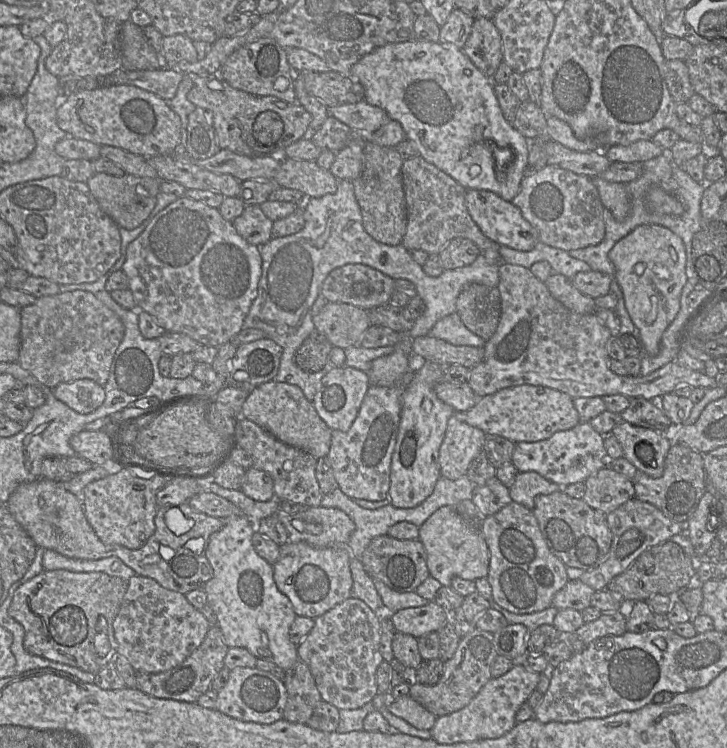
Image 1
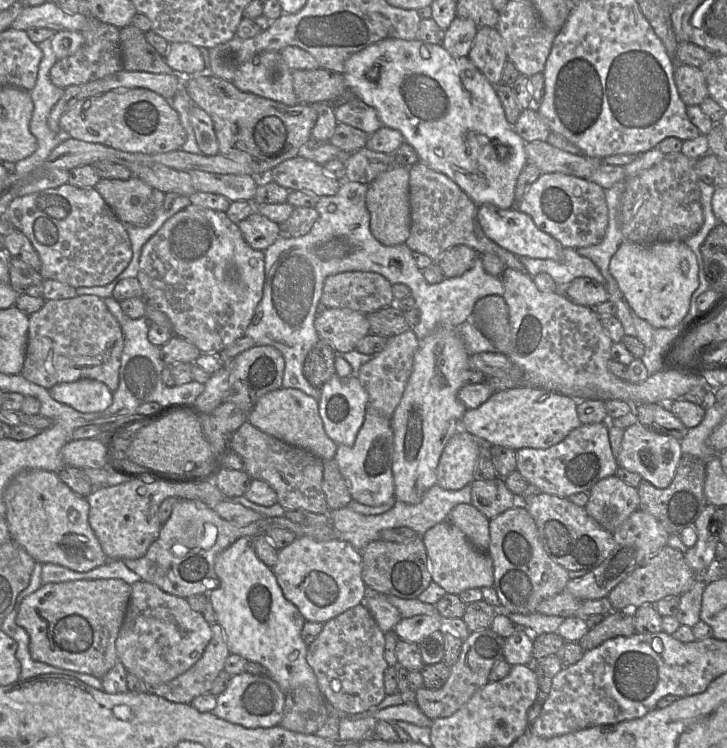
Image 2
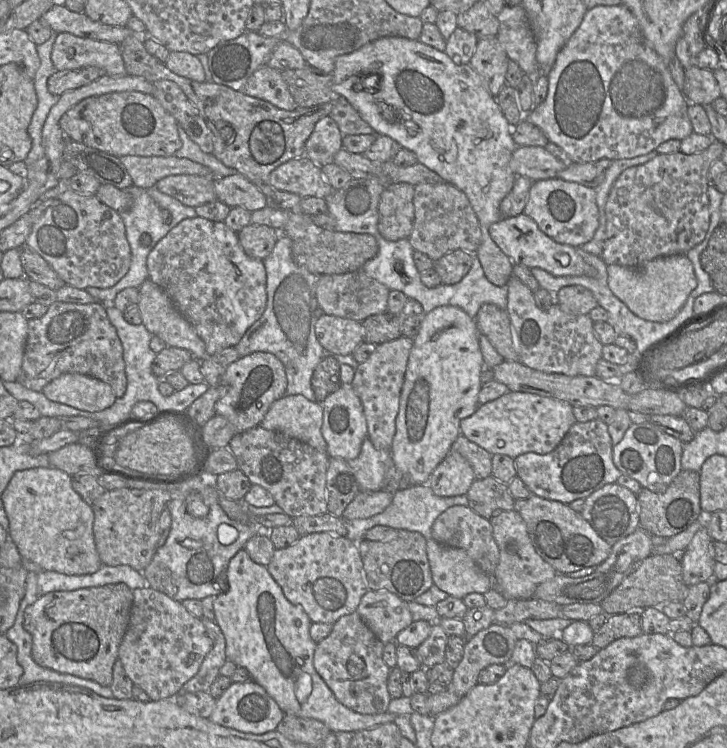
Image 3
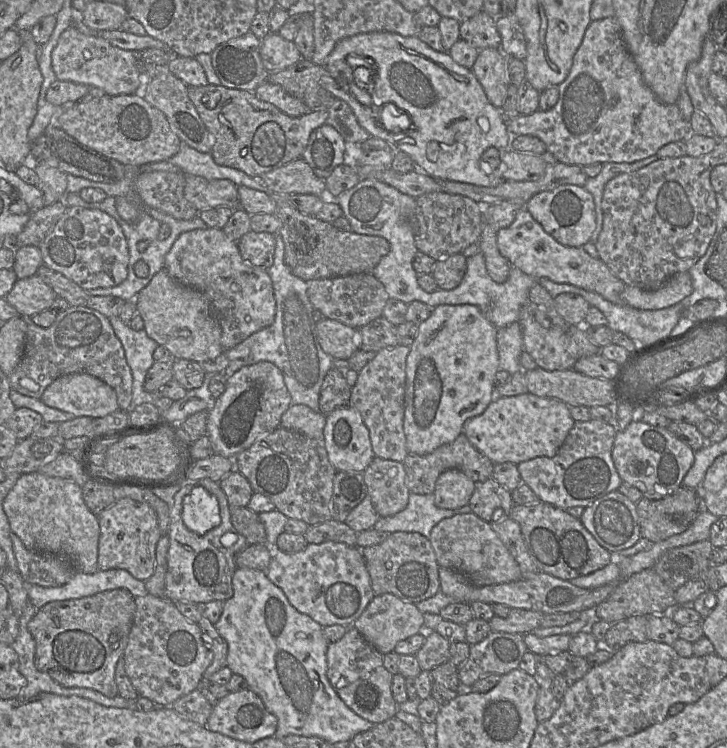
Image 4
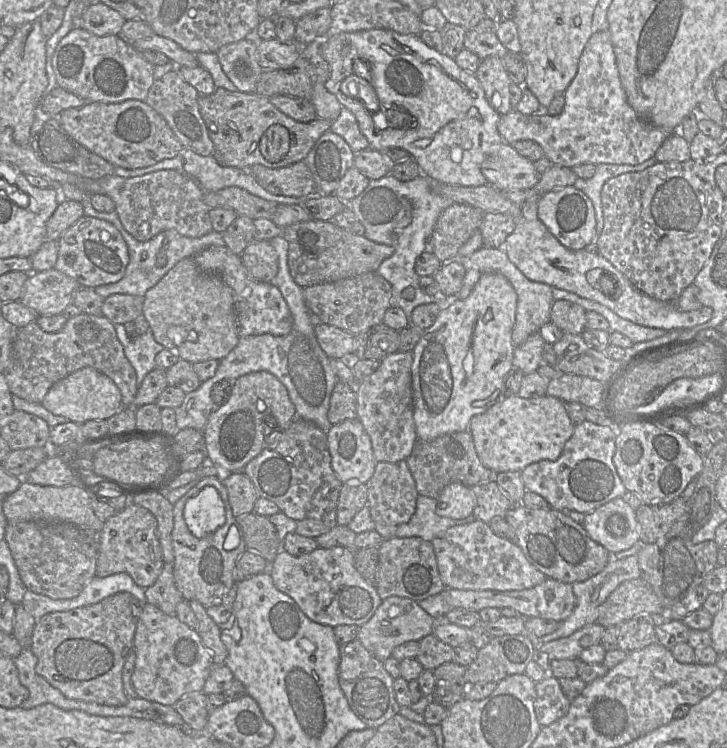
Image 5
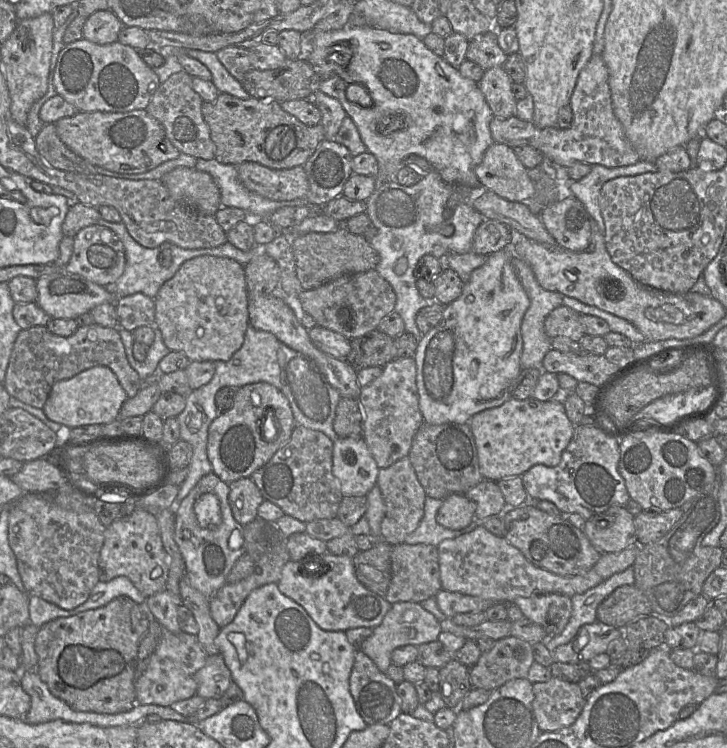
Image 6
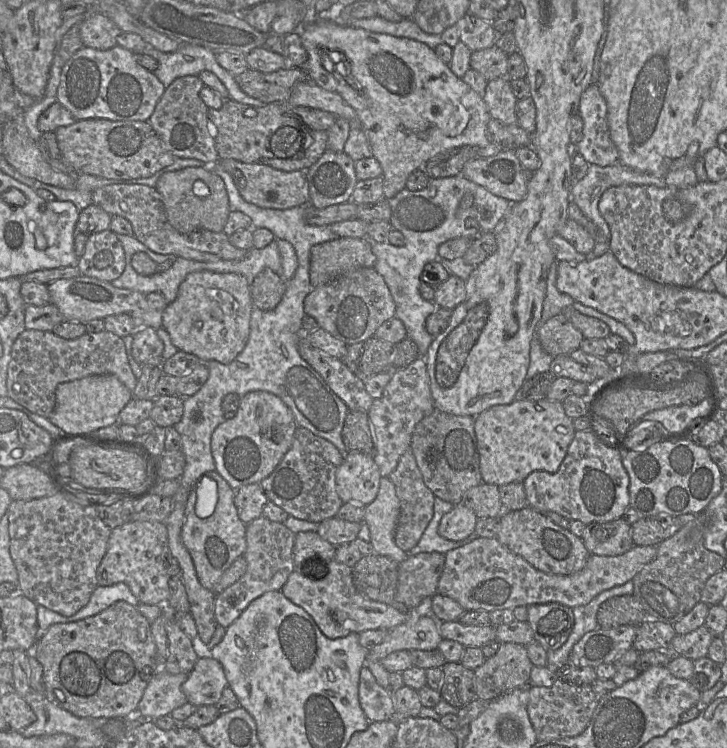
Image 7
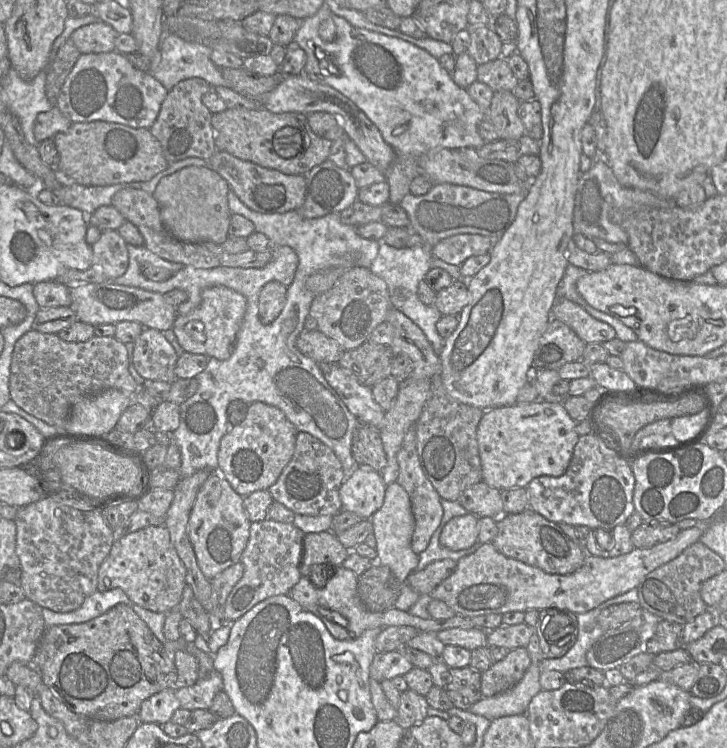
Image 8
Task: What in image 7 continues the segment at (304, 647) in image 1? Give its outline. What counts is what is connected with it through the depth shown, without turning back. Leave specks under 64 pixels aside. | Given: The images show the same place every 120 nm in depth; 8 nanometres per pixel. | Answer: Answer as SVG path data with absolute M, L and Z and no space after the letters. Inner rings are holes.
M367 664L360 671L359 702L370 722L387 721L393 717L393 690L380 686Z

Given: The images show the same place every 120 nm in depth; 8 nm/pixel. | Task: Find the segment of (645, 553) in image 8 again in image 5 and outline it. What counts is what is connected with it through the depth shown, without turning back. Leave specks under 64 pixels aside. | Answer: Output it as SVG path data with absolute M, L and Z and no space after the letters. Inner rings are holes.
M474 520L455 525L432 541L438 571L446 588L459 590L523 590L542 583L547 577L537 570L514 542L498 537L488 523Z

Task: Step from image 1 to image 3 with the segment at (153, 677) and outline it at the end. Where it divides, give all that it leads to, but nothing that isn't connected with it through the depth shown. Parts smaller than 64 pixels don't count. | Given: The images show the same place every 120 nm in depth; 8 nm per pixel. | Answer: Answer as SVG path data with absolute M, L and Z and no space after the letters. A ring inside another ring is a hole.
M201 618L208 635L212 639L212 647L205 656L198 672L188 680L179 693L209 691L210 686L220 675L219 670L227 660L226 640L215 620Z

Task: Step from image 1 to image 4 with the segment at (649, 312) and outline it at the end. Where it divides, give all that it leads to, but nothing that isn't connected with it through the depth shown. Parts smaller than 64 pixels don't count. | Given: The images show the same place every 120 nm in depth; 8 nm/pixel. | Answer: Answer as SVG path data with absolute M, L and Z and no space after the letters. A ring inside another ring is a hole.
M679 272L669 278L659 289L653 291L626 285L622 292L622 300L635 309L658 310L679 303L692 291L690 273Z

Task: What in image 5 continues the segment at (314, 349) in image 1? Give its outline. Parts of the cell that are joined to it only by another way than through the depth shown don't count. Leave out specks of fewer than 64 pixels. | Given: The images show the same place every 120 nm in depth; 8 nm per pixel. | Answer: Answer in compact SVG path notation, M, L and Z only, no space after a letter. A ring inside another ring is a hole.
M342 381L336 383L331 394L327 417L332 425L357 418L356 386Z

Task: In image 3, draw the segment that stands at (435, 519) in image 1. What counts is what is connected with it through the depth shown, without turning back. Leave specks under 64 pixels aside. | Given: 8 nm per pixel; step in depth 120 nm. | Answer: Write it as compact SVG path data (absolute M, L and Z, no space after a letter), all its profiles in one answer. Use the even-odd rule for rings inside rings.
M427 539L427 557L433 584L448 595L463 599L471 593L484 594L494 587L494 580L484 573L460 548Z

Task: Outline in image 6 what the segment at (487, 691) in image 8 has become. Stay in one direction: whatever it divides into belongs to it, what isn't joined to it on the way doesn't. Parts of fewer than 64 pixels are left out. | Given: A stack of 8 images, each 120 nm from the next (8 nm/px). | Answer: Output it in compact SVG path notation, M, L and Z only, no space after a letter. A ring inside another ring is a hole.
M514 636L504 637L469 668L471 685L493 691L510 680L527 678L533 662L532 644Z

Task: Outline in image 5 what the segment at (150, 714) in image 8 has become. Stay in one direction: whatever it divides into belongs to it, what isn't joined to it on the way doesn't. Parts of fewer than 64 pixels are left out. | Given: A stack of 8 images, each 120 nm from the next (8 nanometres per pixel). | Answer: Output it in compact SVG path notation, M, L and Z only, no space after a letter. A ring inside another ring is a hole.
M148 602L142 603L133 647L136 660L131 680L136 694L163 705L173 706L184 696L201 692L214 665L196 629Z

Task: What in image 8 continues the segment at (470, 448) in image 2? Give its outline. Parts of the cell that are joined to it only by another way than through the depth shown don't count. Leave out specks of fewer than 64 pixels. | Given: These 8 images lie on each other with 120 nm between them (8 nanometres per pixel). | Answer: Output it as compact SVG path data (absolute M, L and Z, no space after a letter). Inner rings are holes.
M467 513L453 517L442 529L440 544L452 551L459 551L473 546L478 541L479 518Z

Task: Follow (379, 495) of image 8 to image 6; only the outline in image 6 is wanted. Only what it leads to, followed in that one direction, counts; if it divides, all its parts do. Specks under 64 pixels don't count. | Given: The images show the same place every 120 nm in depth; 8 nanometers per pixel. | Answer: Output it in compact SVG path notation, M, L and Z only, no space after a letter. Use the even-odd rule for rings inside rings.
M363 438L334 441L332 473L343 496L366 496L376 485L379 470Z

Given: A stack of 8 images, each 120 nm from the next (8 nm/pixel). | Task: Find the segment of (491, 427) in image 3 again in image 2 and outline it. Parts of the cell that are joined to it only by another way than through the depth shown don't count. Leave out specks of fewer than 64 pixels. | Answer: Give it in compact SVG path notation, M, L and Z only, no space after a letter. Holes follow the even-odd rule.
M515 387L496 391L485 403L476 409L466 410L461 419L460 430L486 441L489 445L518 450L521 448L549 448L566 438L575 428L582 425L576 412L577 400L557 392L537 387Z

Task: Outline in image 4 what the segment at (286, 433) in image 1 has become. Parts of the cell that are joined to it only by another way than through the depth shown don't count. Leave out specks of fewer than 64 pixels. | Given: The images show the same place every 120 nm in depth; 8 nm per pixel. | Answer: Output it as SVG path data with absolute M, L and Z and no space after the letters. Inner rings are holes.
M292 404L282 415L279 427L323 441L325 424L326 416L321 412L315 412L303 404Z

